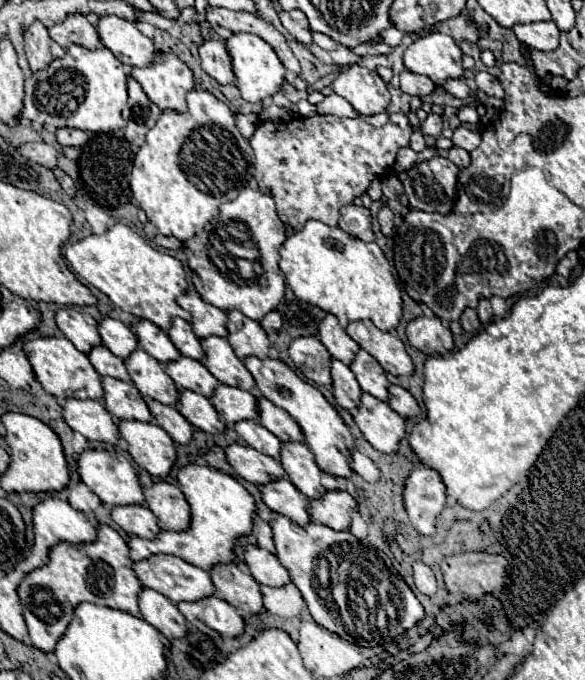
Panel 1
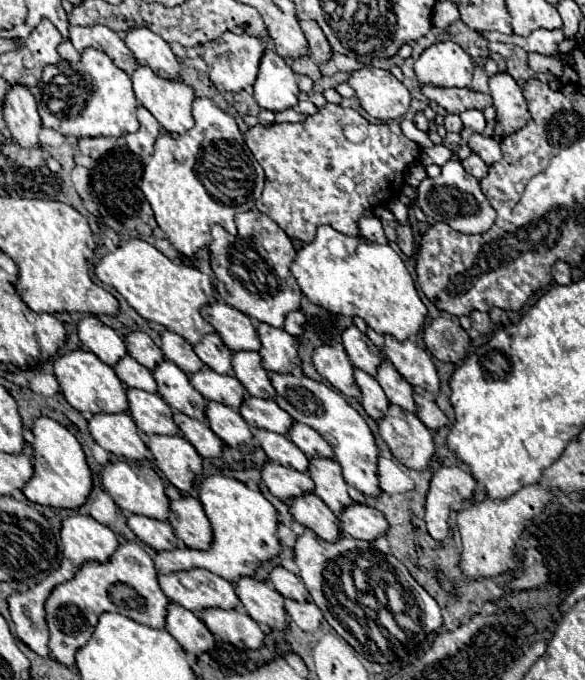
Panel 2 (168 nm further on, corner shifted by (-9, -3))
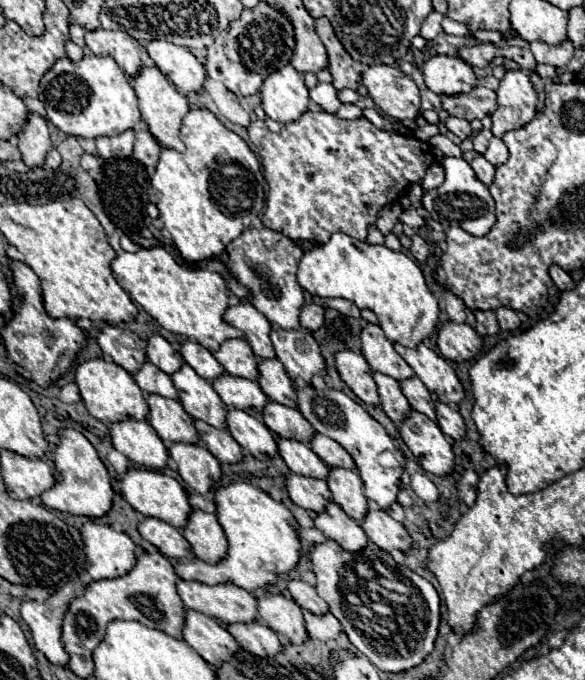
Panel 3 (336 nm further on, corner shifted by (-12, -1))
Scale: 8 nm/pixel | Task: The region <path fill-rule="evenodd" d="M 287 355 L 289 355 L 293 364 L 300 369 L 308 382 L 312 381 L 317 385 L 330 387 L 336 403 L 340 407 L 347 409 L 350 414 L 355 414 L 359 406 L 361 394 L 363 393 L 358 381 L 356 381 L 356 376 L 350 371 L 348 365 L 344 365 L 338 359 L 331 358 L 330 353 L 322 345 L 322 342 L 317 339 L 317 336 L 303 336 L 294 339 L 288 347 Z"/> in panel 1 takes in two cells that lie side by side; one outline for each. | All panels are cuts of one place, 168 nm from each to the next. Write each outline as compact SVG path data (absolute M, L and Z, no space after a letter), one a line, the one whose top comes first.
M317 336L294 339L288 347L287 355L308 382L312 381L323 387L331 386L331 355Z
M331 358L330 374L332 379L330 388L336 403L347 409L350 414L355 414L363 393L358 381L356 381L356 376L350 371L348 365L344 365L334 358Z

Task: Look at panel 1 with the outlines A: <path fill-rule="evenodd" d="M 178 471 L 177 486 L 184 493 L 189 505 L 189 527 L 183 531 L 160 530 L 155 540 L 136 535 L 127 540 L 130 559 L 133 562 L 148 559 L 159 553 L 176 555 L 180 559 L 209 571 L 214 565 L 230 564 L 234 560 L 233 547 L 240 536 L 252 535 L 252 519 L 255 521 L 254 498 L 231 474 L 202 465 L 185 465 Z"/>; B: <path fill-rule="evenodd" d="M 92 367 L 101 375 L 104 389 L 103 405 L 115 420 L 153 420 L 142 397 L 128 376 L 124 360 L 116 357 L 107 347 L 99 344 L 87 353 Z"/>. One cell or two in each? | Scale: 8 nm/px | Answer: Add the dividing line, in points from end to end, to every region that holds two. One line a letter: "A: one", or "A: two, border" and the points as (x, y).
A: one
B: two, border (101, 376), (113, 376), (130, 381)

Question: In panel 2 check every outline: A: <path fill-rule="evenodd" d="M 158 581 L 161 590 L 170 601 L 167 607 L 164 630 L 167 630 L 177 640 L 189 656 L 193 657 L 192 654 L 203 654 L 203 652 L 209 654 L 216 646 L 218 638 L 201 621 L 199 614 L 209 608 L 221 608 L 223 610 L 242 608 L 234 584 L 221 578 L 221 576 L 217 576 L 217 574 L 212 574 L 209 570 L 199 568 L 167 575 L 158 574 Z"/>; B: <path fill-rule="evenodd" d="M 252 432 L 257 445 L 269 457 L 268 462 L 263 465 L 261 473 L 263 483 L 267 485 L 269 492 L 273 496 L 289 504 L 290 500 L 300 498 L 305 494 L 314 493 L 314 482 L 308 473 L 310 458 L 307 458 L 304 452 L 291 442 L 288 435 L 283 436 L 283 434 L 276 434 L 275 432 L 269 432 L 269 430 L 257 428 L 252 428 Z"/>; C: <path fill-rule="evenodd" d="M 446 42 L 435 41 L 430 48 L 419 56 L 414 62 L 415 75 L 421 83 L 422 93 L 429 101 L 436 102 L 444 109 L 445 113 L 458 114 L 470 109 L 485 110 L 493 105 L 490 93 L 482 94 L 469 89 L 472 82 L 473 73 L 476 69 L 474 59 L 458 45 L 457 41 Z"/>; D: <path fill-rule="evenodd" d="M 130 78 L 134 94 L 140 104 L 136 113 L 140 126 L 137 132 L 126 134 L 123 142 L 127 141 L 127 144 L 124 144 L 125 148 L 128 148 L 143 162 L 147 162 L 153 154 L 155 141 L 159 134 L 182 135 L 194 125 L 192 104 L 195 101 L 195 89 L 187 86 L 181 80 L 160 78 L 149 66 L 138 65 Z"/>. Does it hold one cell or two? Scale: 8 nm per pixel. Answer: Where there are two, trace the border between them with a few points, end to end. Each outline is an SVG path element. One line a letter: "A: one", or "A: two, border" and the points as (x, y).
A: two, border (170, 602), (178, 603), (198, 614)
B: two, border (268, 461), (275, 461), (286, 467), (293, 467), (307, 473)
C: two, border (421, 85), (445, 87), (468, 87)
D: two, border (140, 105), (152, 115), (162, 132)

